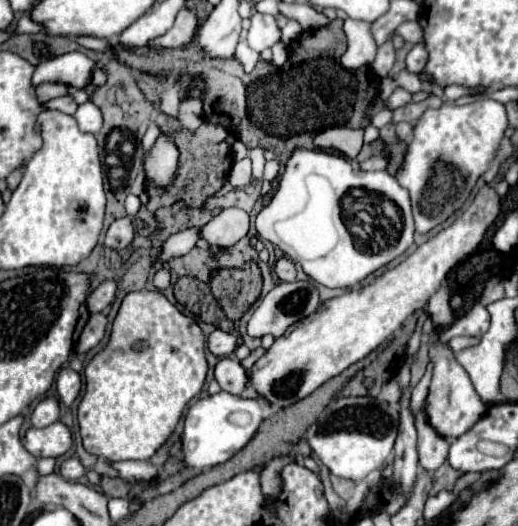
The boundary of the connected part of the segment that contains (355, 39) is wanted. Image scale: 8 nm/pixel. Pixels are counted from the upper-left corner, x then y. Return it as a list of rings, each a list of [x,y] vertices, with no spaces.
[[[352,18],[344,20],[344,32],[348,38],[348,50],[340,58],[340,64],[344,64],[344,68],[354,70],[374,62],[378,48],[370,28],[372,28],[372,22],[366,22],[366,20],[352,20]]]

